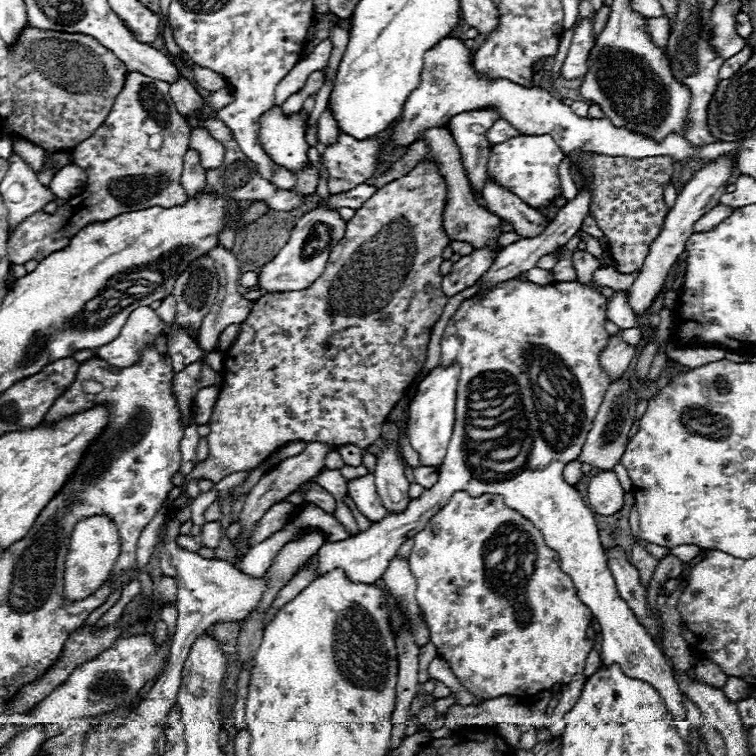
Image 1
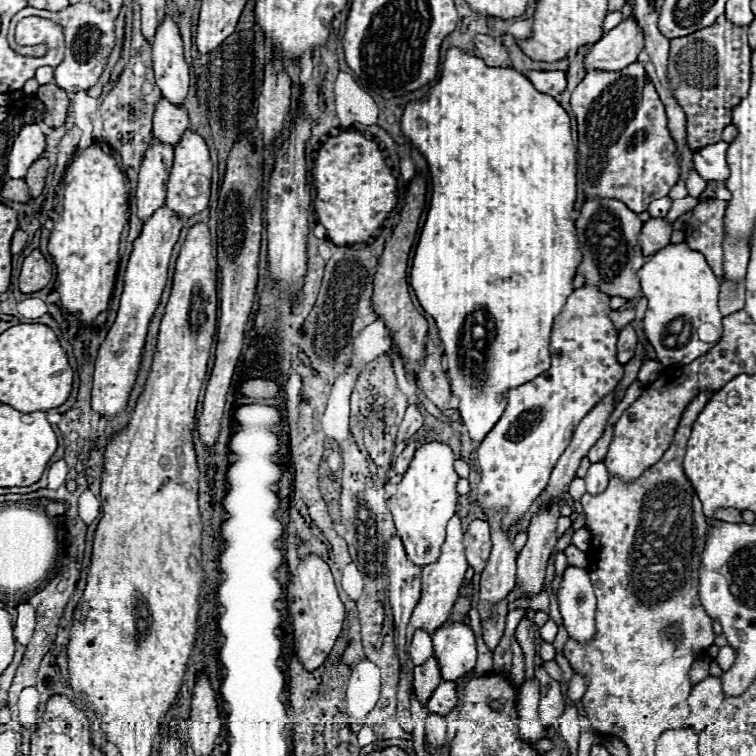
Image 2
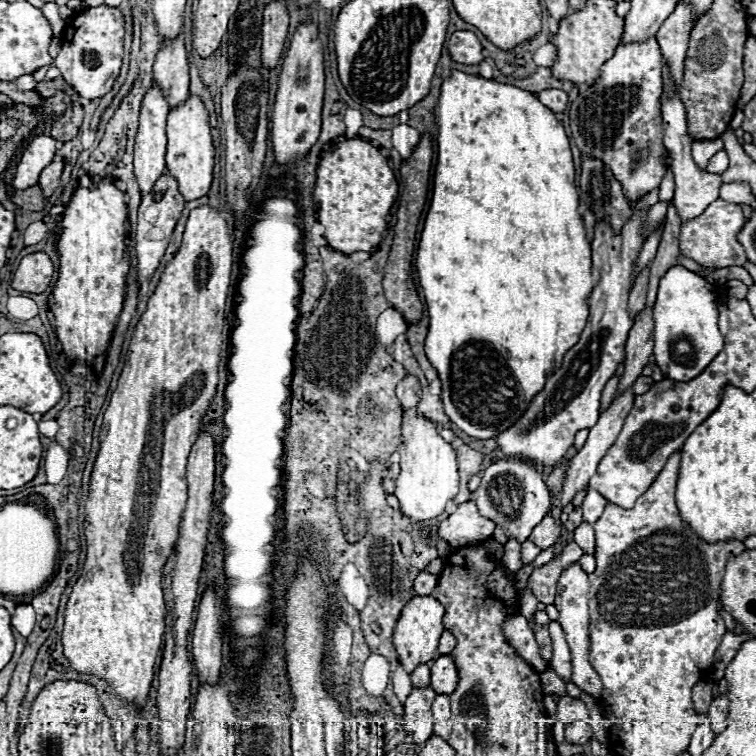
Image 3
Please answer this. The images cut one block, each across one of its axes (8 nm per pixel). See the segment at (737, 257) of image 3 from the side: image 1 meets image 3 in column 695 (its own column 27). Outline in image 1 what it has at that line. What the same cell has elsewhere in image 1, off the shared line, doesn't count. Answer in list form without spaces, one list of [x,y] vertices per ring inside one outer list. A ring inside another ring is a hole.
[[[130,72],[104,124],[90,138],[82,140],[72,152],[74,164],[84,168],[84,172],[88,174],[84,194],[78,194],[76,198],[72,198],[68,206],[60,206],[56,214],[46,214],[40,210],[32,214],[30,218],[26,218],[8,240],[8,260],[12,264],[24,264],[32,258],[40,262],[48,254],[68,246],[68,240],[90,222],[104,222],[118,214],[144,210],[150,206],[170,208],[170,206],[184,204],[186,192],[180,184],[180,174],[182,174],[182,158],[188,150],[188,144],[190,144],[190,126],[184,120],[184,116],[178,114],[170,98],[170,84],[144,76],[140,72]]]

